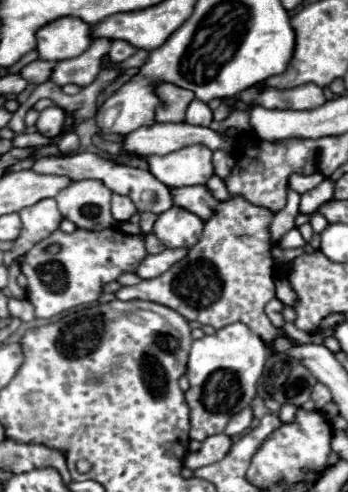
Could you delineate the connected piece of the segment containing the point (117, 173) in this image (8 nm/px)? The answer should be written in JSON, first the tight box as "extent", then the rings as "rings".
{"extent":[33,153,173,215],"rings":[[[75,153],[75,155],[59,155],[59,157],[47,157],[47,159],[37,159],[33,165],[33,171],[37,173],[49,173],[49,175],[63,175],[69,177],[71,181],[81,181],[81,179],[99,179],[103,181],[113,193],[127,195],[137,211],[151,211],[155,215],[167,211],[173,207],[173,193],[167,185],[161,185],[147,169],[141,167],[131,167],[123,163],[115,163],[107,157],[95,155],[95,153]]]}

